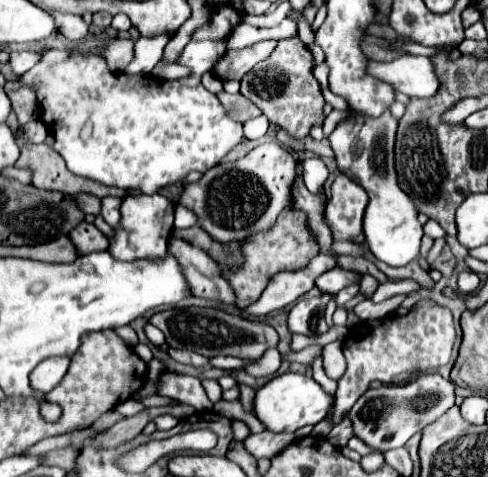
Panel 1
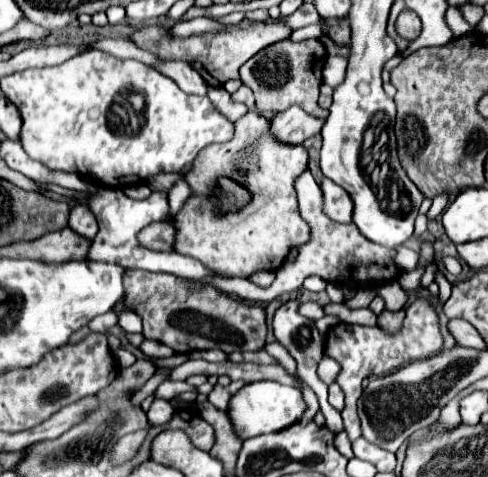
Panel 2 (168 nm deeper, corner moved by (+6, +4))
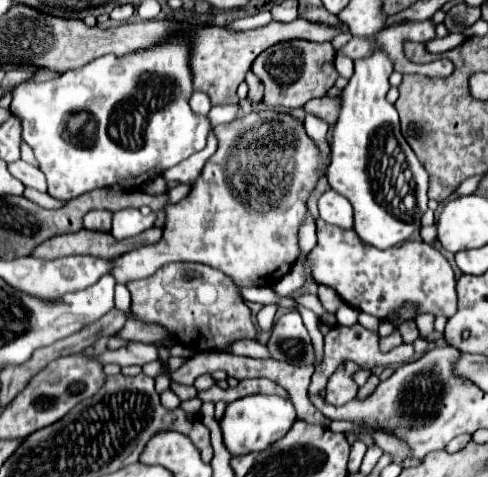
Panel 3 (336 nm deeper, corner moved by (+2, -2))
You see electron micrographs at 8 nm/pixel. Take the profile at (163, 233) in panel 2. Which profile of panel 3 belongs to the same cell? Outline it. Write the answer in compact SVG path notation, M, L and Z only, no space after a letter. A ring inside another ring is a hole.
M151 227L151 229L143 231L141 235L119 241L111 233L81 229L77 233L65 233L65 235L47 239L33 251L33 257L59 259L59 257L67 257L67 255L93 255L93 257L101 257L101 259L113 259L113 257L129 253L137 247L157 243L161 239L161 235L163 235L163 229Z

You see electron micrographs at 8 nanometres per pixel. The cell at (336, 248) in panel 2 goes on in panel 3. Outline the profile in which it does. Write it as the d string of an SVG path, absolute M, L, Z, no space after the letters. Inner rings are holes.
M317 221L317 247L309 253L313 261L313 277L319 285L335 289L341 299L385 321L403 305L413 305L417 315L433 313L435 317L451 317L457 311L455 275L447 259L423 241L405 241L399 247L377 249L365 245L355 231L341 231L325 221Z

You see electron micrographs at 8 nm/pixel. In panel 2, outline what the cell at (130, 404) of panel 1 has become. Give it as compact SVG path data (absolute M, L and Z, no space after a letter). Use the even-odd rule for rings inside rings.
M164 381L155 391L155 398L171 400L179 394L187 391L197 391L195 387L187 384L186 381Z

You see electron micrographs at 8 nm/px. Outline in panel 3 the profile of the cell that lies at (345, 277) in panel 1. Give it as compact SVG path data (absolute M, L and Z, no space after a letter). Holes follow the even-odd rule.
M343 303L339 307L339 311L337 311L337 323L339 325L345 325L345 327L351 327L353 323L357 323L357 315L359 315L357 309L353 309L347 303Z

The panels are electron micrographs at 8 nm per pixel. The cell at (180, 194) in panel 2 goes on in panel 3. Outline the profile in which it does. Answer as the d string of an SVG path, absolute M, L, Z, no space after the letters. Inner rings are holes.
M209 131L205 149L199 151L199 153L195 153L195 155L191 155L191 157L185 159L185 161L181 161L179 165L167 169L167 171L163 173L163 177L165 177L165 179L175 179L177 183L187 183L187 185L191 185L191 183L197 179L197 175L201 173L201 167L205 165L205 161L209 159L209 155L211 155L215 149L217 149L217 137L215 137L213 131Z

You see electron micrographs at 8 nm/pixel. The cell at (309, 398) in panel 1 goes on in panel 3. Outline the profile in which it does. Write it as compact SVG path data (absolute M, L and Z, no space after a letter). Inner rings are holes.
M249 395L229 403L219 425L223 431L223 443L227 451L231 455L247 455L253 451L263 451L265 447L281 439L291 429L295 419L297 415L291 401L277 395Z

